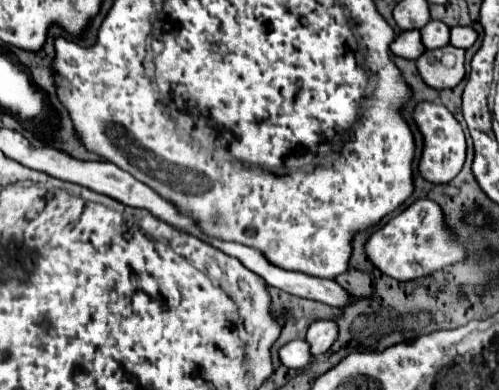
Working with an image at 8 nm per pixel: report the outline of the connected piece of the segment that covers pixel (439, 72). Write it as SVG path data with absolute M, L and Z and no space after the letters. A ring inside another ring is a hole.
M448 44L434 51L424 51L416 59L418 73L422 81L432 89L450 89L456 87L464 79L464 51ZM446 53L452 53L456 57L454 67L446 67L442 64L442 58Z

